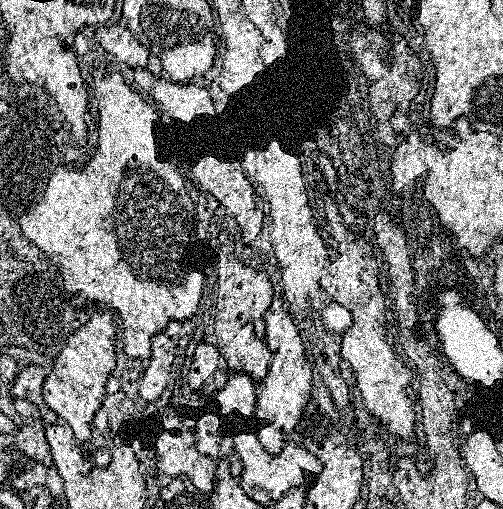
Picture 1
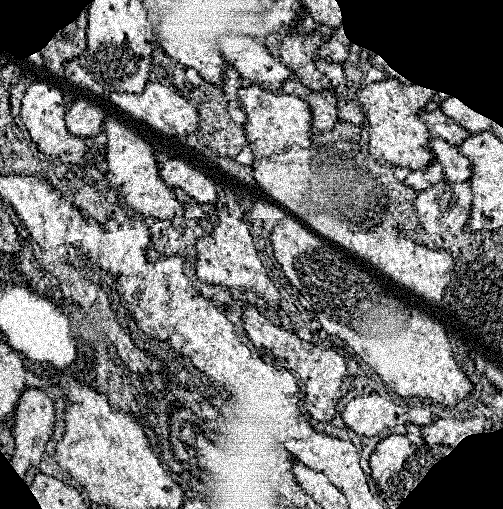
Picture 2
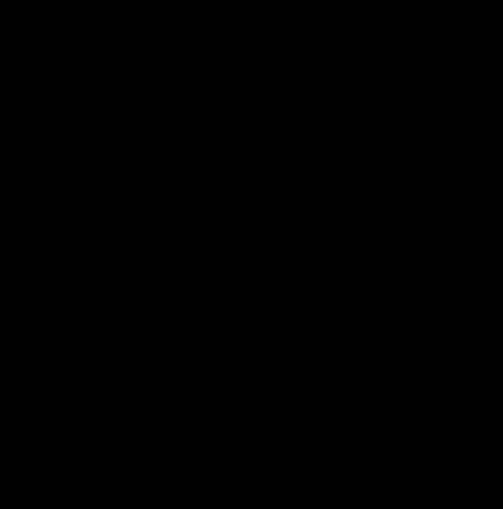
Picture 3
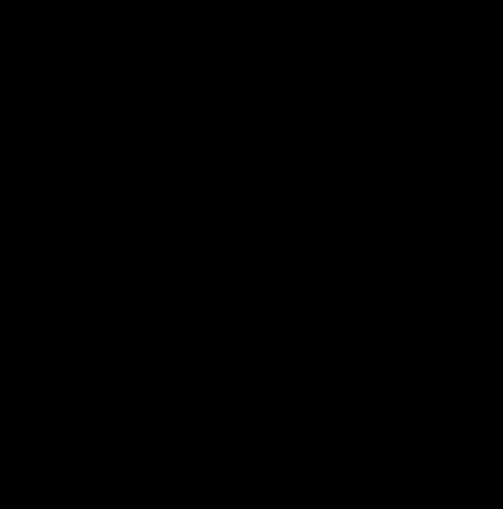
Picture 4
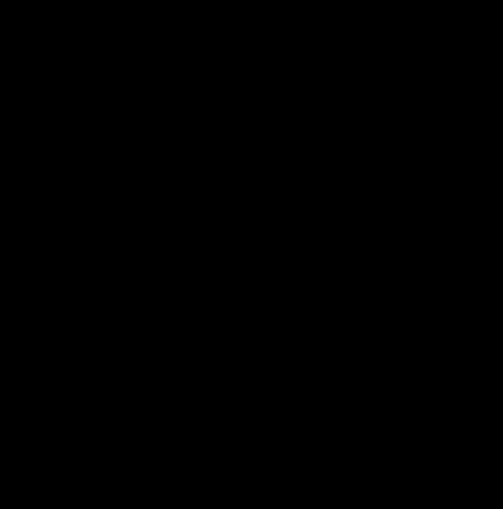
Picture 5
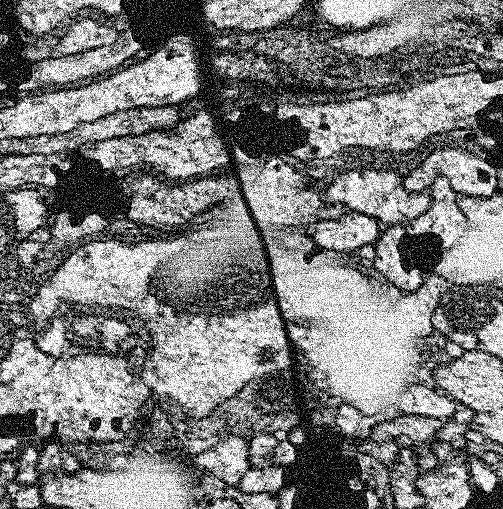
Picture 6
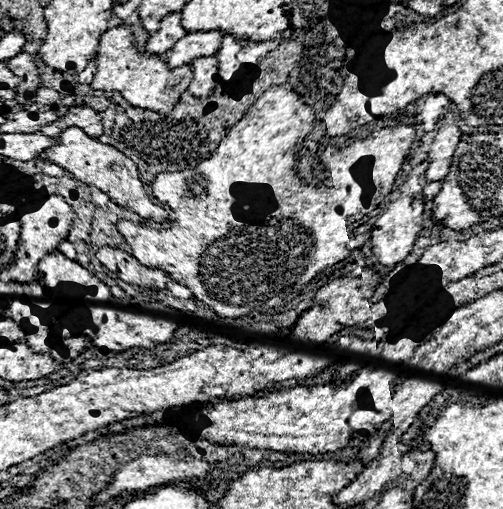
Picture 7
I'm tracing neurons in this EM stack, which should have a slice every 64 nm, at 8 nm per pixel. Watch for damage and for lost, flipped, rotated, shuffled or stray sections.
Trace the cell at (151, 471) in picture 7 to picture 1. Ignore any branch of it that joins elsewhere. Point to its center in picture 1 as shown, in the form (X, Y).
(484, 460)

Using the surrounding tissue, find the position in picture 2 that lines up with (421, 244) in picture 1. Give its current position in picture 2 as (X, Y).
(125, 388)

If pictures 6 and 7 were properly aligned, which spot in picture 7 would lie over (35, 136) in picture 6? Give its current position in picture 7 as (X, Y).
(485, 293)

